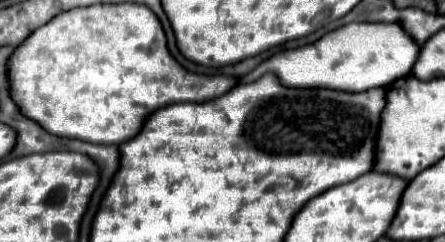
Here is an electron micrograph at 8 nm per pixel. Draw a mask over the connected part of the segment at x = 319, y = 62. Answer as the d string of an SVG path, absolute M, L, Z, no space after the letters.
M352 22L340 26L328 34L324 34L314 44L300 46L296 50L284 50L260 66L256 66L250 74L240 78L240 84L246 84L246 78L260 78L266 72L274 72L284 86L294 88L332 88L332 90L348 90L348 92L364 92L378 86L390 86L398 78L404 78L412 72L416 64L420 46L396 26L396 22Z

